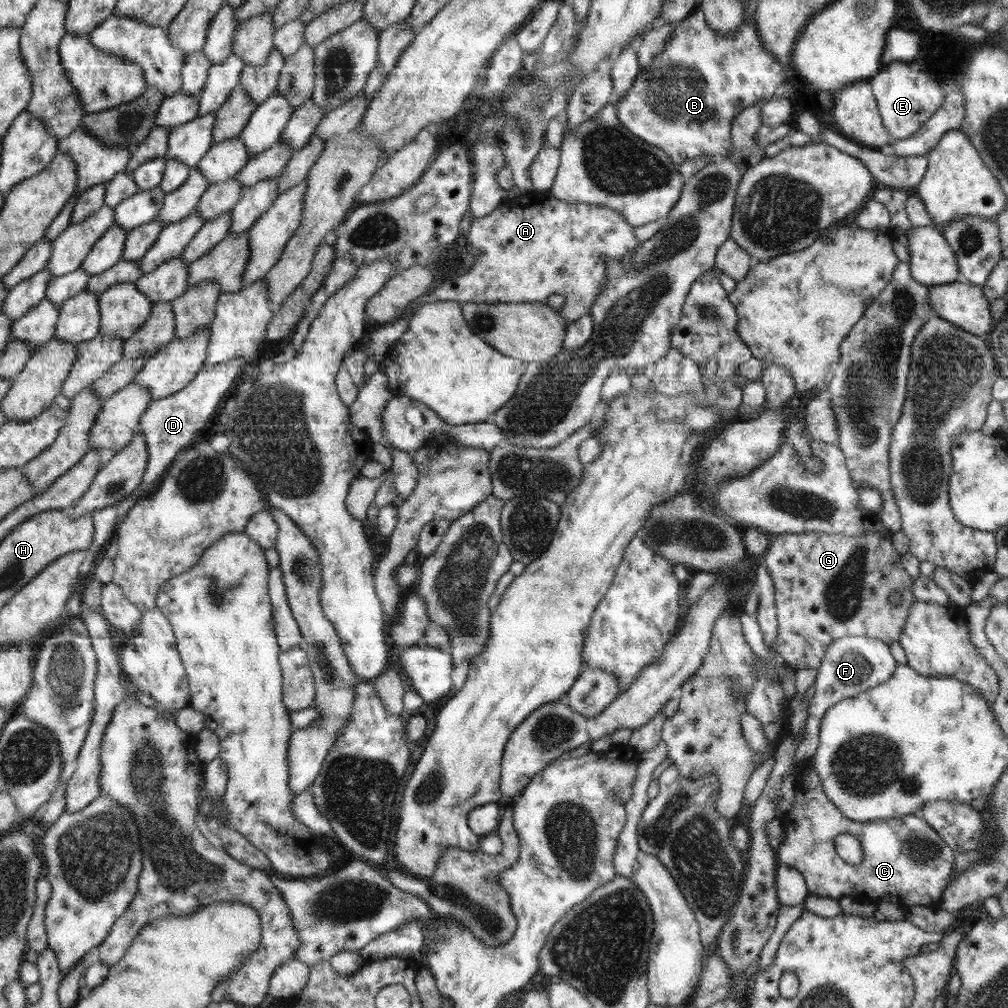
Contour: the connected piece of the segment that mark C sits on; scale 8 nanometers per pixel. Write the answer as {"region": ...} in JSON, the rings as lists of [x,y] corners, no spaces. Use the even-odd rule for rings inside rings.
{"region":[[[804,763],[804,771],[799,772],[797,781],[801,781],[801,783],[795,786],[794,806],[791,809],[790,818],[786,822],[786,826],[790,826],[794,832],[785,832],[786,836],[776,850],[777,862],[778,864],[788,864],[789,867],[802,873],[810,895],[833,899],[852,896],[869,903],[890,902],[890,904],[896,904],[904,912],[916,906],[932,907],[938,904],[942,893],[951,880],[952,872],[954,872],[956,853],[919,814],[904,815],[886,820],[850,820],[828,799],[823,787],[817,783],[819,778],[813,765]],[[838,834],[852,834],[854,838],[858,838],[865,855],[862,863],[856,865],[846,863],[836,853],[834,838]]]}

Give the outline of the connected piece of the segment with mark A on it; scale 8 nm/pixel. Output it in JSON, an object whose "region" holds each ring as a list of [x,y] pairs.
{"region":[[[530,191],[524,192],[523,194],[516,196],[514,199],[508,199],[499,208],[496,208],[488,216],[482,218],[476,218],[472,221],[472,226],[470,232],[467,236],[468,243],[472,244],[475,248],[477,255],[475,258],[475,264],[470,267],[467,273],[460,275],[450,282],[444,282],[442,286],[434,286],[432,290],[426,293],[420,303],[434,303],[438,301],[452,300],[460,304],[464,302],[470,303],[541,303],[542,305],[548,306],[548,298],[550,296],[562,296],[566,302],[559,310],[554,310],[558,312],[566,323],[568,321],[576,320],[584,315],[586,315],[592,309],[594,302],[597,297],[601,294],[600,290],[606,286],[606,263],[602,259],[602,256],[608,256],[614,260],[622,260],[624,256],[632,256],[636,252],[636,248],[640,246],[641,241],[636,237],[635,227],[629,224],[629,220],[622,215],[622,213],[612,209],[612,208],[602,208],[600,206],[594,206],[592,204],[576,204],[570,202],[564,202],[562,200],[557,200],[548,191]]]}

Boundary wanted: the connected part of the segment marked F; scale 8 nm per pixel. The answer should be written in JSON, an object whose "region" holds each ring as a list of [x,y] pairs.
{"region":[[[843,636],[839,640],[833,641],[826,648],[825,658],[817,669],[817,676],[813,685],[816,690],[814,690],[814,696],[810,698],[810,704],[808,704],[806,735],[803,735],[801,742],[796,745],[794,761],[802,762],[802,760],[813,758],[816,754],[821,722],[824,719],[824,714],[832,706],[844,698],[867,692],[870,688],[887,682],[897,667],[898,663],[890,653],[889,645],[882,640],[867,636]]]}

